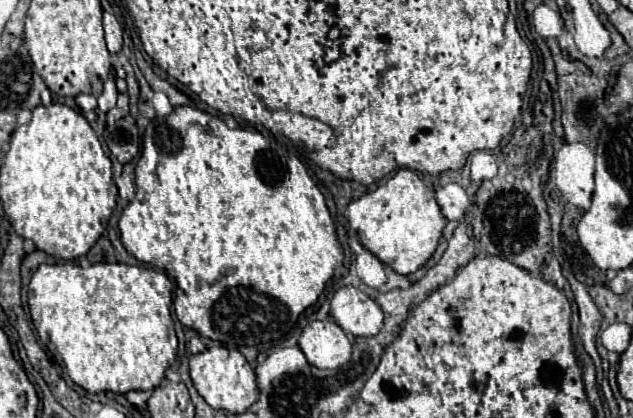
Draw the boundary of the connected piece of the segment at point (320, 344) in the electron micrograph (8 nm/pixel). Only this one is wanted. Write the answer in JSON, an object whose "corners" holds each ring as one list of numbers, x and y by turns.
{"corners":[[332,320,308,322,298,340,306,360,316,368,338,368,350,360,352,344,344,330]]}

